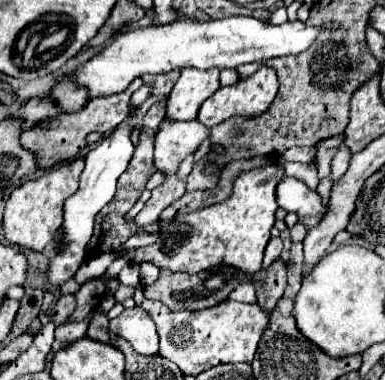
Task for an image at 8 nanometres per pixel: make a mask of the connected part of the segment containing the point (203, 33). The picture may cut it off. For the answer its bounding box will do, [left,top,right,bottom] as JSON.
[71,16,319,98]

